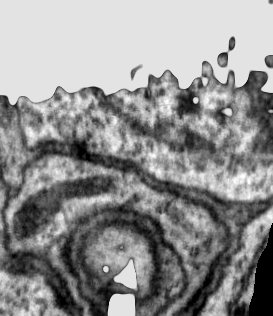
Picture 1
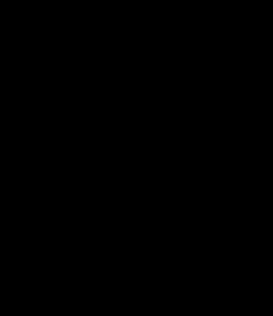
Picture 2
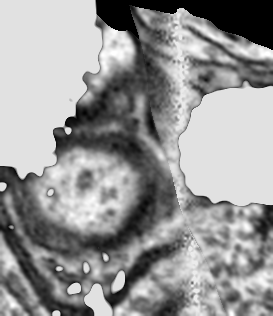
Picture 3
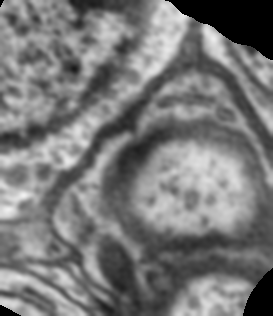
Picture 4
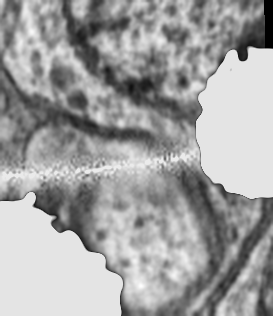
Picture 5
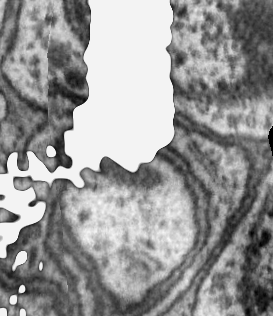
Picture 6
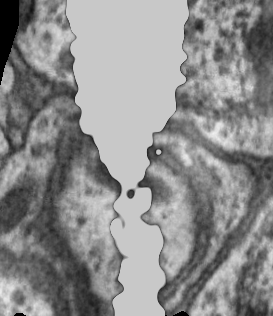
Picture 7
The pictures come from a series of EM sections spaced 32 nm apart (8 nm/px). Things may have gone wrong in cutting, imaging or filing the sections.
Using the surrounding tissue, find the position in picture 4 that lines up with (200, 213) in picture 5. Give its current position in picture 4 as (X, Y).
(194, 132)

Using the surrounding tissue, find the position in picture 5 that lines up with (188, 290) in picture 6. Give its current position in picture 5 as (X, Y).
(205, 311)

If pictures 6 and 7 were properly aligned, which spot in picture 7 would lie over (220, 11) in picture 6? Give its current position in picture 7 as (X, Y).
(235, 29)

